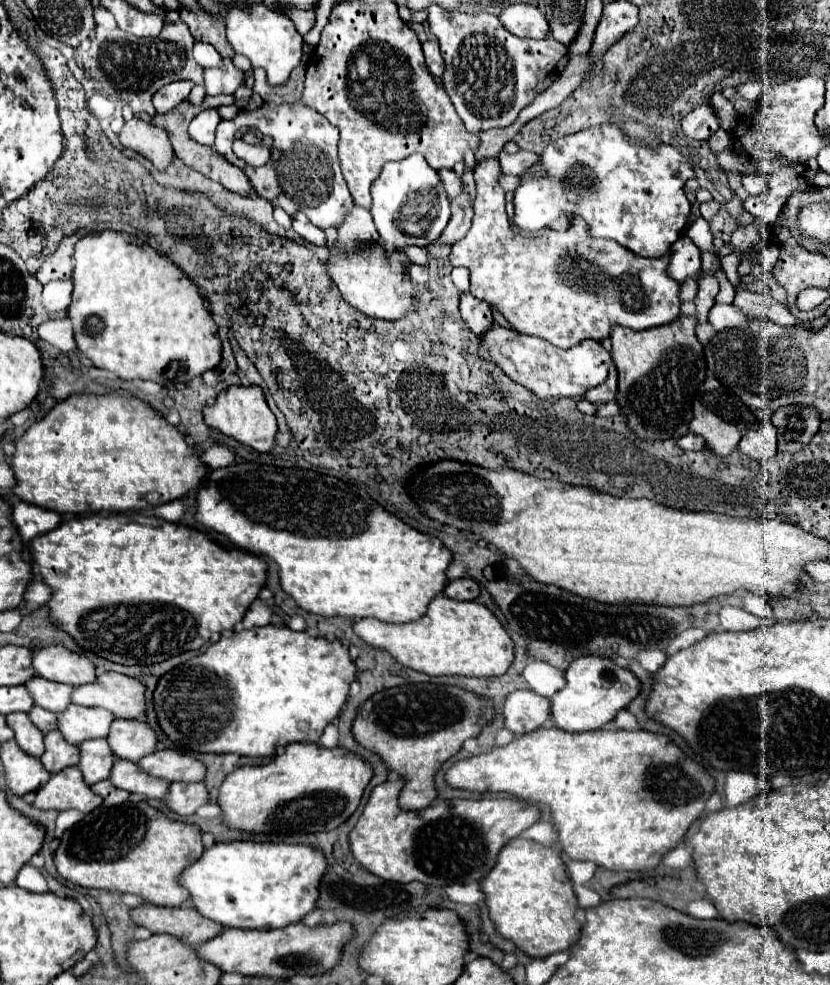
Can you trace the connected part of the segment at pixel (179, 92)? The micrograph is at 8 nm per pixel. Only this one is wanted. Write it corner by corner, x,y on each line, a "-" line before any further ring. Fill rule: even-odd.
185,80
185,82
171,82
169,86
163,86
161,90
157,90
157,94
153,96
153,106
157,114
167,114
175,106
179,106
189,96
191,88
193,88
193,82

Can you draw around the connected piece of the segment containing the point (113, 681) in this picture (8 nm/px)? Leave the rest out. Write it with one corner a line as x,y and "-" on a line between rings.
103,672
93,682
77,686
71,702
89,708
105,708
115,718
141,718
145,712
145,688
139,680
117,672

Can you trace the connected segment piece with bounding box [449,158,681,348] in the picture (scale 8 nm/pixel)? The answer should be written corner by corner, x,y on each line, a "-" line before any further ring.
497,158
479,162
473,176
477,184
473,224
467,236
451,246
449,260
453,266
469,268
471,294
497,306
517,332
539,336
559,348
569,348
585,338
593,338
597,342
609,338
613,326
647,330
671,324
681,316
679,284
667,276
669,256
643,258
613,240
589,238
587,224
583,220
575,220
567,232
549,232
537,236
517,234
511,230
505,214
505,192
497,186
497,178
501,176

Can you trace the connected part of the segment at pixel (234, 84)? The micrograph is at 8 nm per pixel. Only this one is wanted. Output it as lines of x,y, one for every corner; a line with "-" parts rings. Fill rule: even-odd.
223,60
219,68
205,68
207,96
233,94
241,84
243,84
243,72
237,70
231,60

